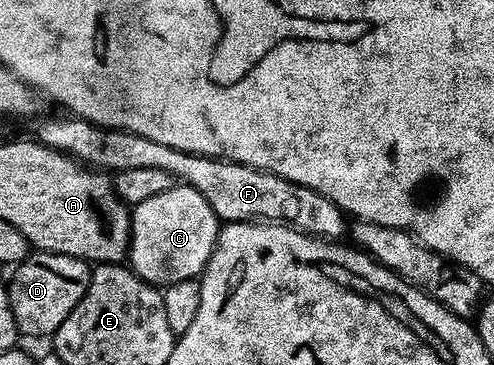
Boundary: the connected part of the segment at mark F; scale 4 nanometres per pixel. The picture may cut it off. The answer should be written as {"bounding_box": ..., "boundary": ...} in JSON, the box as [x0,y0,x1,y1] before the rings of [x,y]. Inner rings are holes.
{"bounding_box":[36,115,348,239],"boundary":[[[61,115],[50,117],[38,125],[36,140],[40,145],[64,153],[67,157],[81,161],[83,165],[99,171],[106,170],[117,175],[124,171],[136,171],[136,167],[156,167],[168,171],[168,175],[184,185],[191,185],[204,199],[219,219],[219,222],[265,221],[281,223],[298,229],[301,233],[311,233],[323,239],[338,239],[347,232],[348,221],[341,209],[324,195],[303,185],[292,183],[275,173],[257,169],[251,165],[241,165],[235,161],[224,161],[217,157],[201,157],[198,153],[185,153],[156,143],[156,139],[144,139],[144,135],[129,133],[123,129],[105,129],[81,117]]]}

